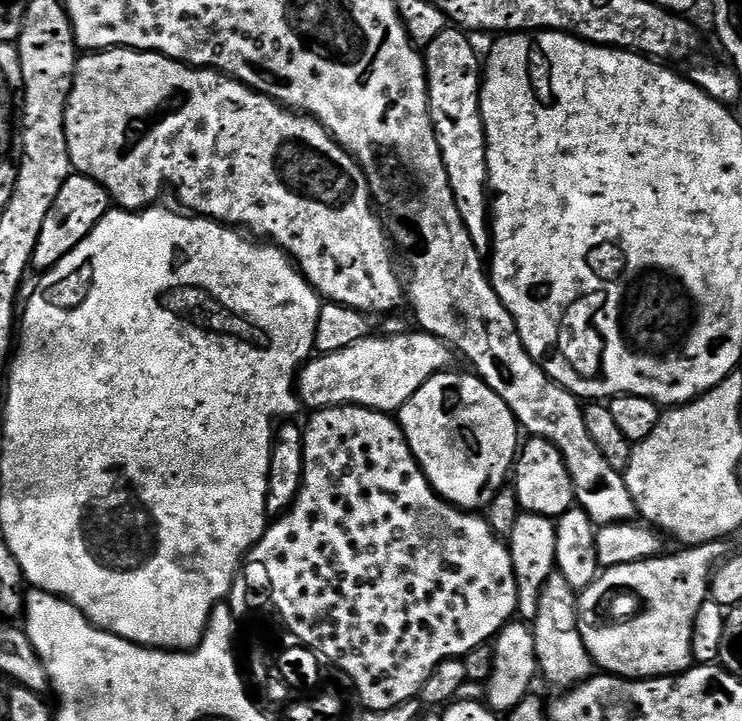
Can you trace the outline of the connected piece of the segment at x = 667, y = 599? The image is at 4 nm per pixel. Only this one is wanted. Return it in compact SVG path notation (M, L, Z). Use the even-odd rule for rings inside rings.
M720 542L697 544L685 547L684 552L676 552L673 556L661 554L648 560L626 562L622 566L603 569L597 575L592 587L579 593L576 605L578 630L582 634L582 642L592 656L592 663L597 669L614 676L624 676L628 680L651 680L653 676L671 676L693 667L692 631L694 618L698 618L698 606L710 596L710 581L714 569L725 559L725 545ZM603 588L636 588L644 600L648 600L648 612L628 624L606 626L606 622L598 622L600 609L606 606L606 598L600 591Z

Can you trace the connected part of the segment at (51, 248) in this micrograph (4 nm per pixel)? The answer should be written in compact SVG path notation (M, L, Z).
M79 174L68 176L66 182L62 182L62 190L58 190L58 198L54 198L54 206L50 206L50 214L46 214L46 222L42 222L42 234L38 234L38 246L34 246L32 255L32 268L36 270L53 268L62 257L70 254L70 250L74 250L74 246L78 246L78 242L82 242L82 238L86 238L86 234L90 234L90 230L94 230L94 226L109 210L108 191L98 182L94 182L94 178Z

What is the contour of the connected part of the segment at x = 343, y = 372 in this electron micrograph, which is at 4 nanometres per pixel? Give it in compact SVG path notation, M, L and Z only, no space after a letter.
M423 330L396 332L393 336L363 336L358 342L342 350L316 354L300 369L295 389L305 409L333 408L342 404L358 404L363 408L377 408L379 412L399 413L402 407L434 374L445 371L454 357L453 349L442 338Z

